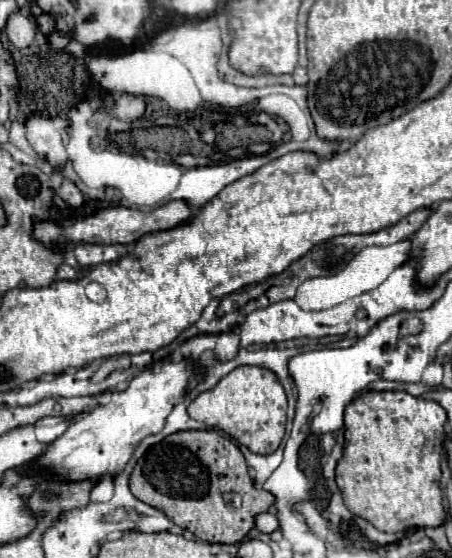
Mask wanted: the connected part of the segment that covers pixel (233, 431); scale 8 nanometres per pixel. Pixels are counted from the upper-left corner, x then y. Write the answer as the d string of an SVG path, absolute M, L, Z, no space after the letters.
M242 365L220 379L210 391L200 393L190 405L188 415L218 431L228 433L238 443L258 455L274 453L284 437L286 393L274 371L264 367Z

